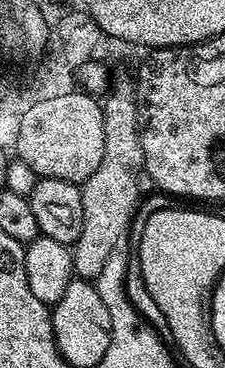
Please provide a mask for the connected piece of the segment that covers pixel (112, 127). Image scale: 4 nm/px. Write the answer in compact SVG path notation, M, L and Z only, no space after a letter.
M114 74L111 79L111 86L101 103L101 108L103 109L103 161L99 161L99 169L95 169L95 173L91 173L91 177L87 177L87 181L80 184L81 196L83 197L83 233L79 233L77 242L71 247L74 276L90 281L96 280L97 274L101 272L107 261L107 257L118 250L117 242L124 237L125 230L127 232L130 230L133 215L137 212L138 202L143 195L137 182L143 179L145 170L134 80L130 76L128 79L125 75Z

